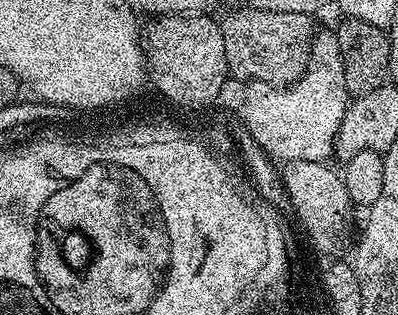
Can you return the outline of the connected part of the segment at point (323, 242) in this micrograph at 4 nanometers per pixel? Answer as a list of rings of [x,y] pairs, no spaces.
[[[293,160],[286,162],[281,169],[283,183],[292,203],[292,212],[294,216],[297,215],[314,249],[321,255],[331,255],[342,249],[349,235],[353,209],[342,174],[328,165],[322,161]]]

